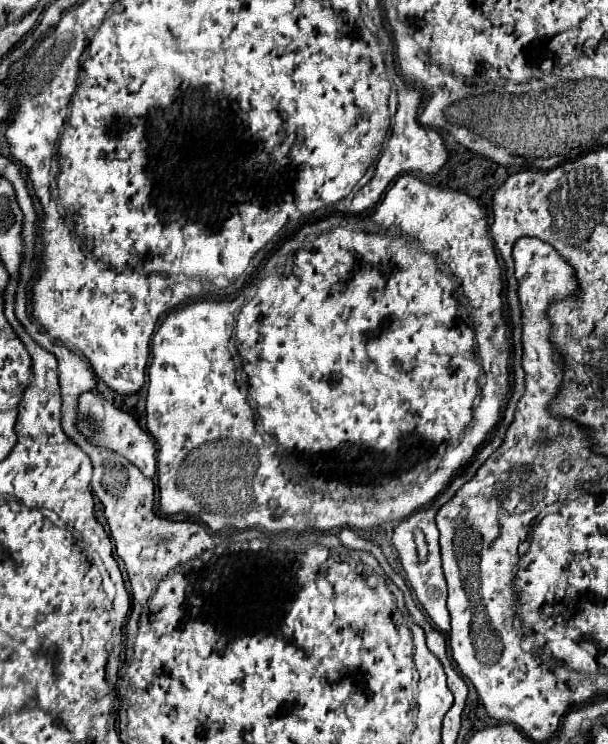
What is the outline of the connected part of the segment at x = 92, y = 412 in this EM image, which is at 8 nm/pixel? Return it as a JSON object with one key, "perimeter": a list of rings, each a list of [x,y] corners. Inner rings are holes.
{"perimeter":[[[85,393],[79,397],[79,417],[77,427],[83,435],[87,435],[93,443],[103,445],[119,455],[125,455],[133,465],[137,465],[147,477],[153,477],[157,471],[157,443],[155,439],[139,427],[139,423],[125,411],[117,409],[111,401],[105,401],[97,393]]]}

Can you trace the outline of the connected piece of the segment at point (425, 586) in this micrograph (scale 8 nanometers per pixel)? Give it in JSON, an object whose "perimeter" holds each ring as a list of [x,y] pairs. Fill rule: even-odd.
{"perimeter":[[[449,485],[433,503],[429,509],[423,509],[419,513],[413,513],[411,517],[403,519],[397,527],[395,527],[395,533],[393,533],[393,545],[397,547],[397,553],[399,553],[399,559],[401,559],[401,565],[403,565],[403,571],[405,571],[405,577],[419,601],[419,605],[427,611],[427,615],[431,617],[431,621],[443,631],[447,633],[449,631],[449,611],[445,607],[445,599],[447,599],[447,585],[445,585],[445,577],[443,577],[443,569],[441,569],[441,557],[439,557],[439,531],[435,527],[435,515],[437,511],[443,507],[445,501],[449,501],[453,497],[455,489]],[[413,529],[419,529],[423,535],[425,535],[425,543],[427,543],[427,557],[425,561],[419,559],[419,553],[413,551]]]}

